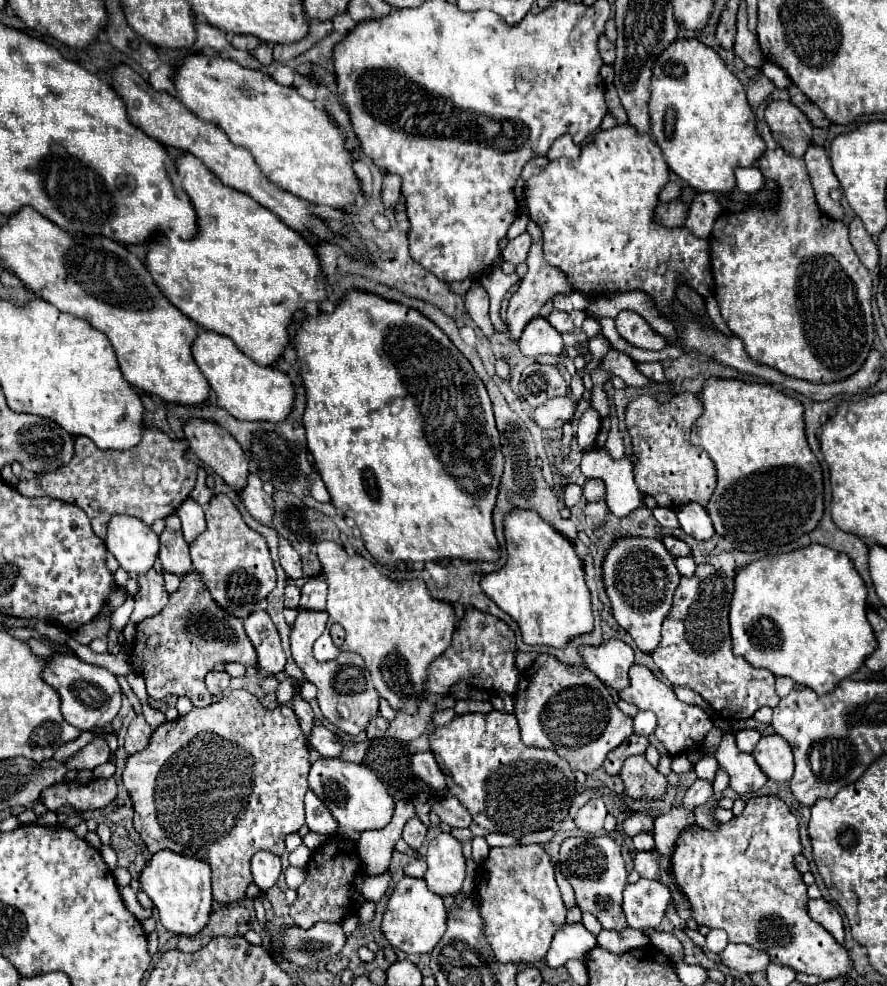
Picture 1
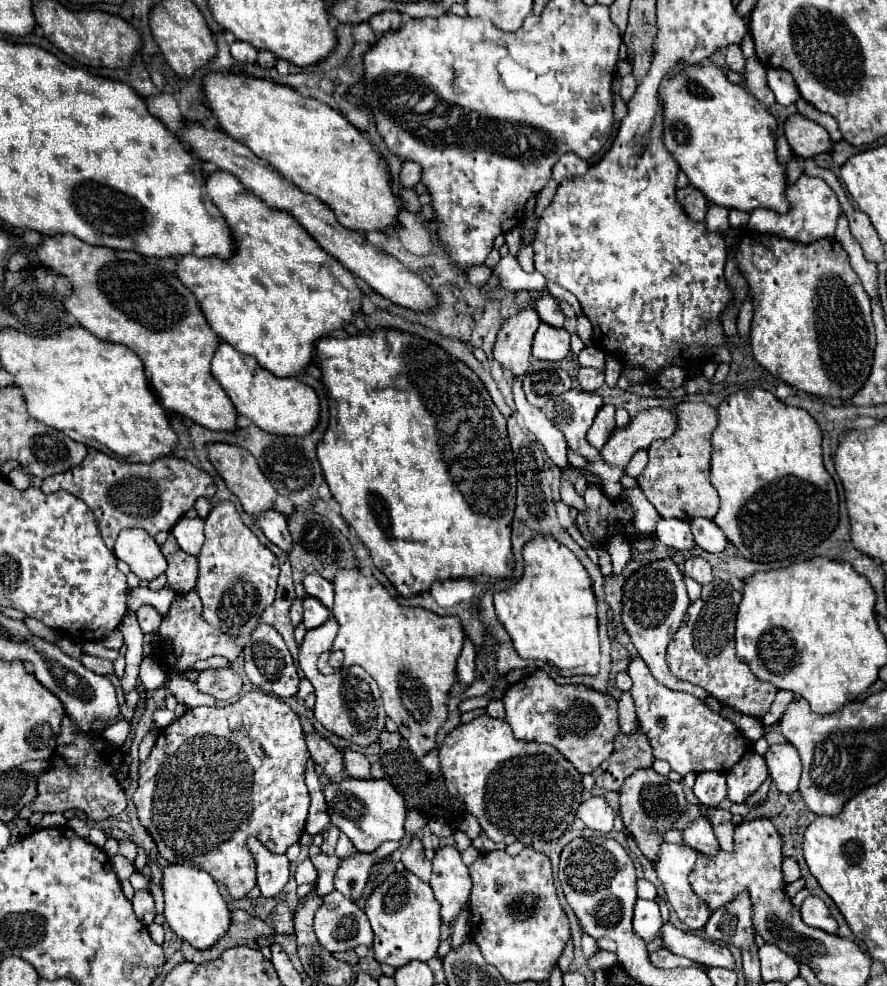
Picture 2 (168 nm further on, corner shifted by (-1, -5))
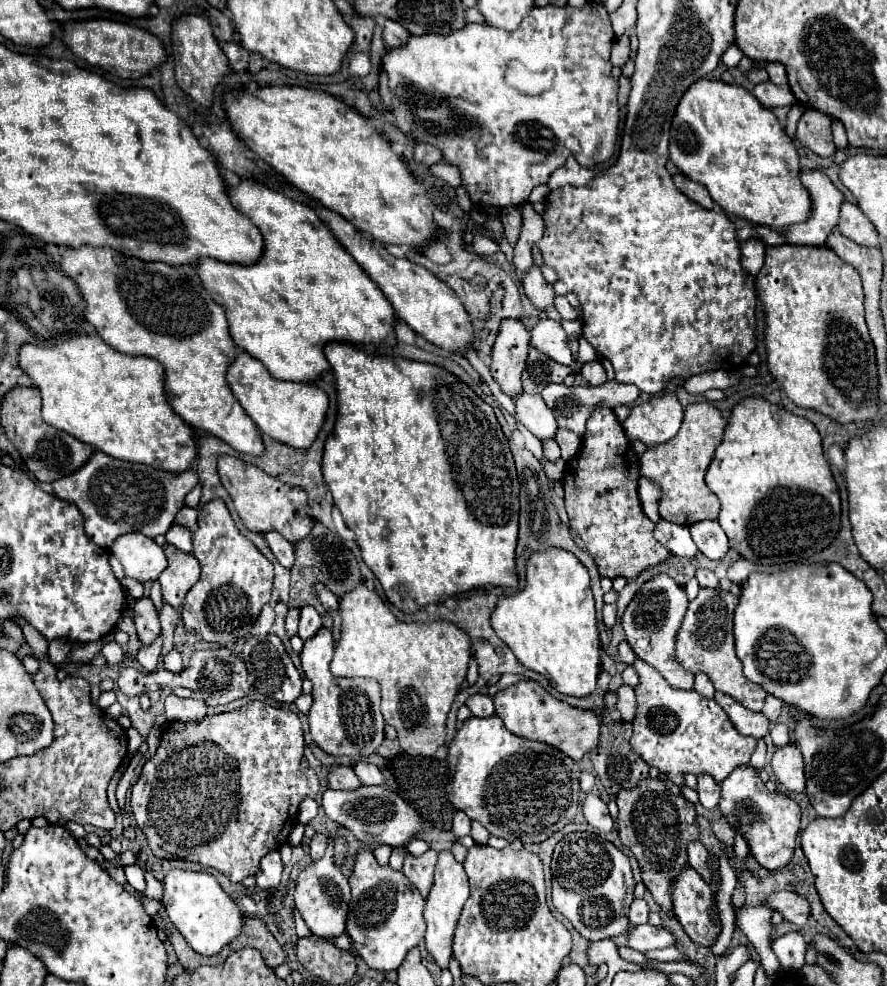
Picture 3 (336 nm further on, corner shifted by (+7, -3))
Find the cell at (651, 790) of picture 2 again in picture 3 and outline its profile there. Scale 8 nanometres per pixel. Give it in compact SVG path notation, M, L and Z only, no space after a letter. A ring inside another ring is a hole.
M647 777L639 781L633 789L621 789L617 793L619 819L617 829L621 843L633 851L641 867L641 879L645 887L651 891L653 899L661 905L665 913L671 913L671 895L669 881L675 871L683 863L687 863L687 845L689 841L697 841L699 831L695 825L695 805L685 797L675 795L665 783L659 779Z

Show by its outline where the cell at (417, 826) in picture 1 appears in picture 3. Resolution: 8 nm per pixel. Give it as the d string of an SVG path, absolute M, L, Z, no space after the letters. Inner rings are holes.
M429 849L419 857L413 857L411 853L405 855L405 863L403 863L403 873L405 877L419 889L419 893L423 897L427 897L431 883L433 883L433 869L437 863L437 851Z

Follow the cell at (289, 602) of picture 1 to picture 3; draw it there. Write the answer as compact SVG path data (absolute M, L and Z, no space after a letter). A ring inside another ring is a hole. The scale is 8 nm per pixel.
M291 607L287 613L287 621L285 621L285 629L287 629L289 637L297 635L297 625L299 625L299 609Z

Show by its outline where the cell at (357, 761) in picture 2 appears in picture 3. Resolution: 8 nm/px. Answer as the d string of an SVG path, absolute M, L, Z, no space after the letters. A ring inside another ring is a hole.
M359 761L353 765L353 771L363 785L383 785L383 775L381 775L379 767L375 767L371 763Z

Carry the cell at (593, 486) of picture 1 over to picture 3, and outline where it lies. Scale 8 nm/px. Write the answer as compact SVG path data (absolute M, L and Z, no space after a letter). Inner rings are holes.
M601 407L595 411L595 415L591 415L587 419L587 431L583 437L581 451L575 455L575 459L568 461L566 466L562 484L565 489L565 509L571 519L569 525L573 531L577 531L579 539L585 543L587 551L593 555L593 559L599 567L599 573L603 577L613 579L613 577L623 575L627 579L633 579L645 567L661 563L663 559L667 559L671 555L667 551L667 547L663 547L659 541L655 541L655 537L651 535L651 527L655 523L651 523L641 511L641 503L637 497L639 459L635 457L627 437L623 435L623 429L611 409Z

